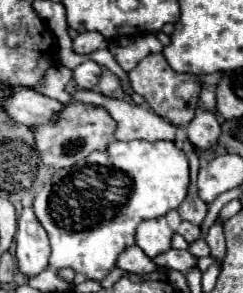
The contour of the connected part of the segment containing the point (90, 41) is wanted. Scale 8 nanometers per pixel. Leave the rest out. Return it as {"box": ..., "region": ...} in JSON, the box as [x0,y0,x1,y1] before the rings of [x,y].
{"box":[73,31,107,53],"region":[[[89,31],[89,33],[79,33],[75,39],[73,39],[73,49],[77,53],[91,53],[95,49],[107,49],[107,39],[101,37],[99,33],[95,31]]]}

